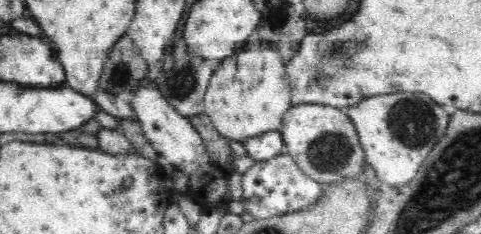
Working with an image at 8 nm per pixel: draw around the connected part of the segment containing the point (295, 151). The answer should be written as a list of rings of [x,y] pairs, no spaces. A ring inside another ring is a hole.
[[[323,104],[292,105],[277,130],[284,139],[284,152],[297,163],[301,172],[317,183],[327,185],[339,180],[363,179],[367,158],[354,123],[341,108]]]

